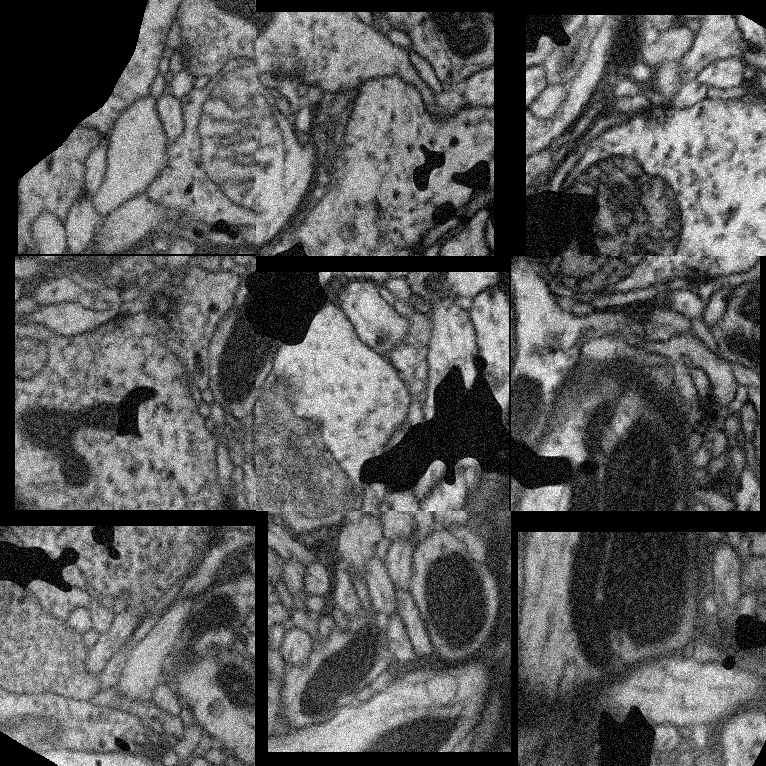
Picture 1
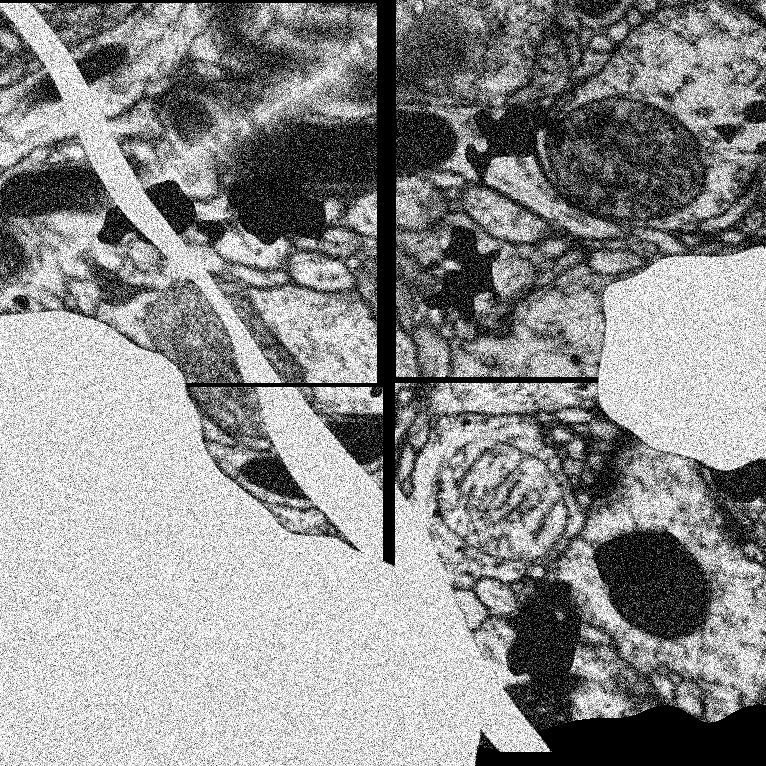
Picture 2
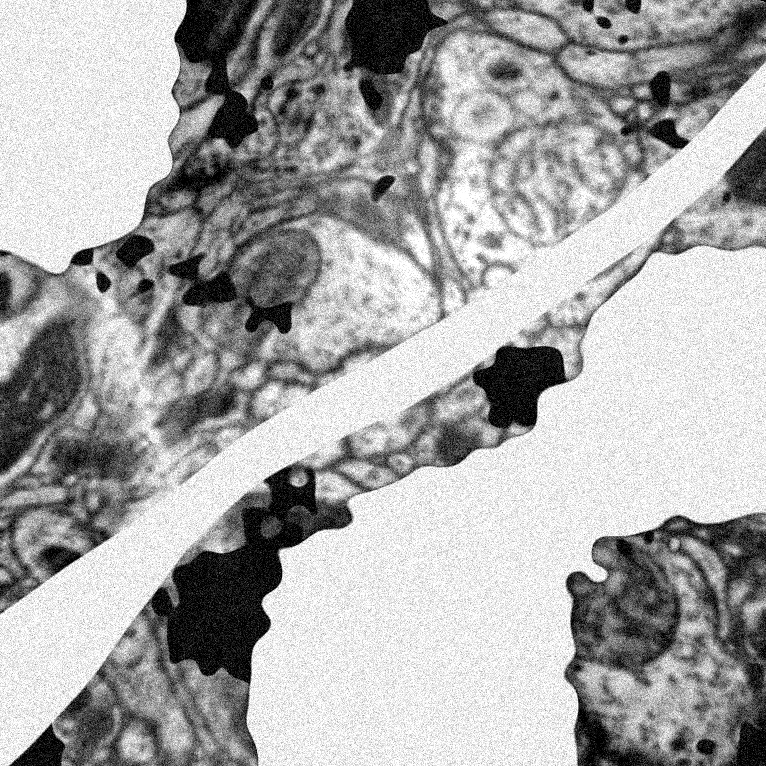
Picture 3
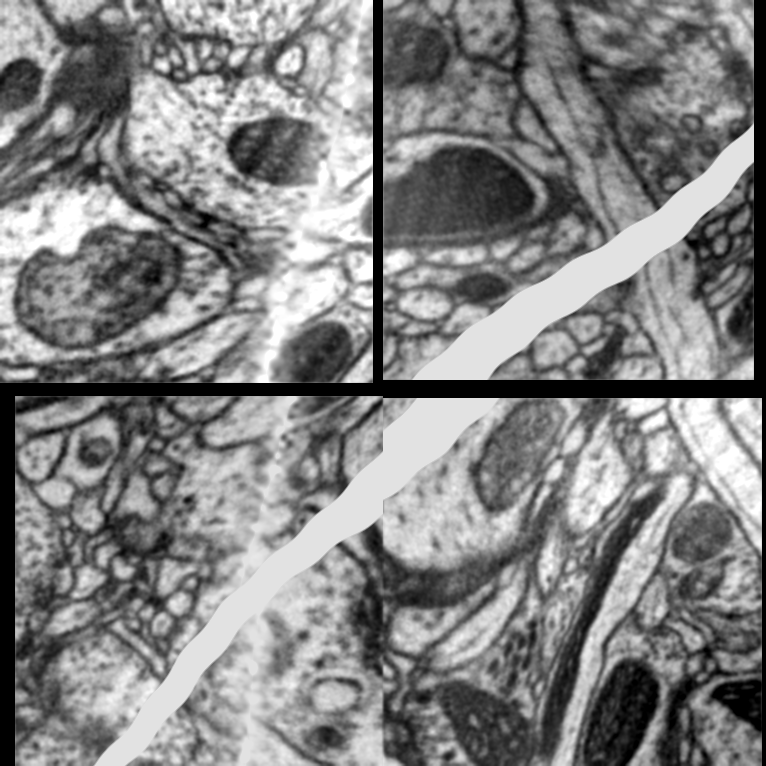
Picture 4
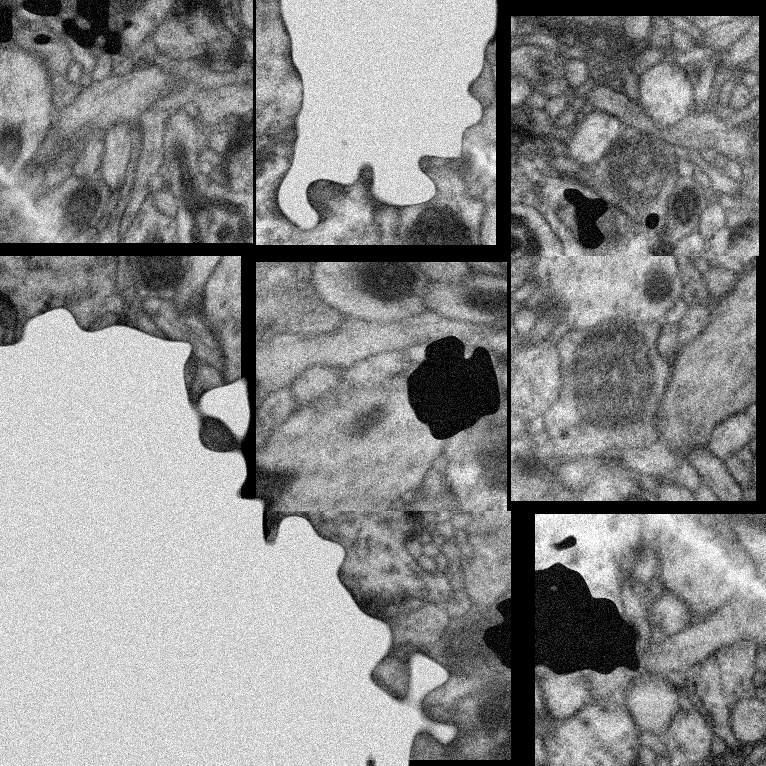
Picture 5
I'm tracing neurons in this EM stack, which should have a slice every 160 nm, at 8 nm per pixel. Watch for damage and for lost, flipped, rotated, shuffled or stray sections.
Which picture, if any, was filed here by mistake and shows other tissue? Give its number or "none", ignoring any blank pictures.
5

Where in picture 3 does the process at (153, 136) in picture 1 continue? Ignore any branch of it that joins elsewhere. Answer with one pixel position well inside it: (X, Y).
(536, 31)

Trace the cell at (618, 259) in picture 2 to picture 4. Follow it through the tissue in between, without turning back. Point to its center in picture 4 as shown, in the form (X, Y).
(206, 405)

